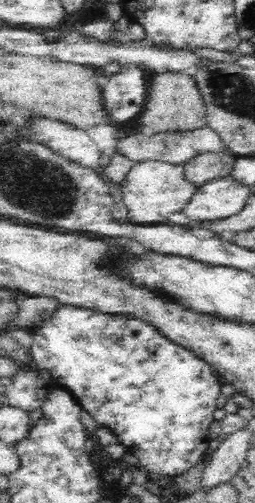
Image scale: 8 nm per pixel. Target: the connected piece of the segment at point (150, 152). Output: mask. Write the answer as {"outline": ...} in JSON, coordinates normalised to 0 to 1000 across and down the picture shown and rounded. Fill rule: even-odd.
{"outline":[[[820,250],[788,252],[722,262],[639,262],[608,264],[596,270],[569,270],[545,262],[537,268],[502,268],[455,284],[455,300],[522,318],[522,324],[561,318],[639,318],[686,328],[722,328],[757,312],[796,304],[898,304],[906,294],[890,282],[875,282],[867,270]]]}

